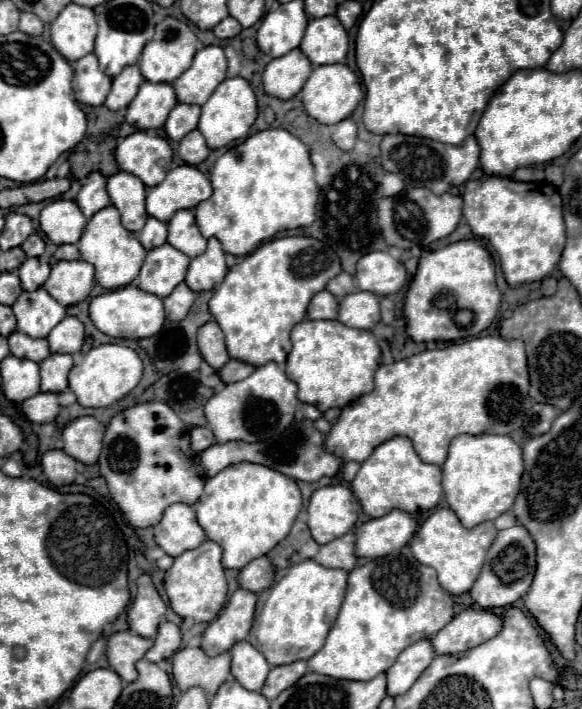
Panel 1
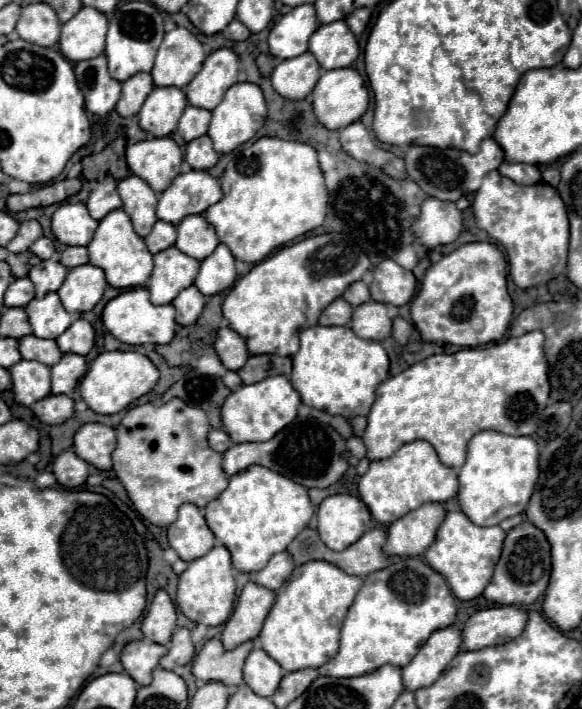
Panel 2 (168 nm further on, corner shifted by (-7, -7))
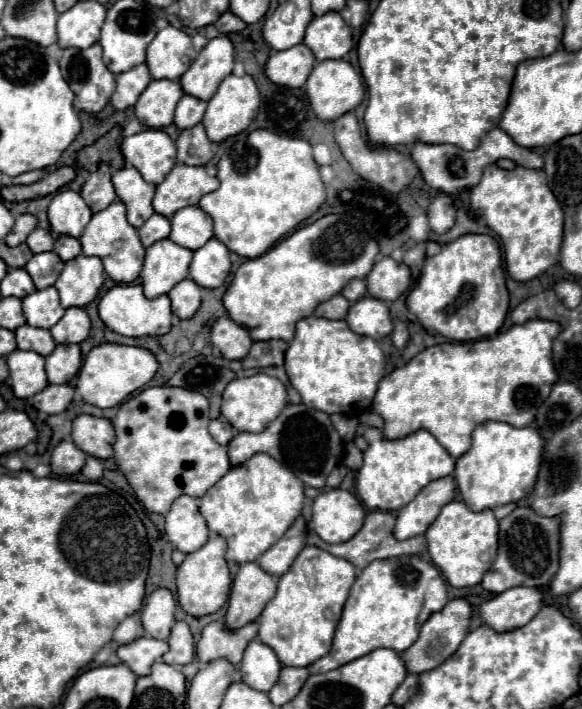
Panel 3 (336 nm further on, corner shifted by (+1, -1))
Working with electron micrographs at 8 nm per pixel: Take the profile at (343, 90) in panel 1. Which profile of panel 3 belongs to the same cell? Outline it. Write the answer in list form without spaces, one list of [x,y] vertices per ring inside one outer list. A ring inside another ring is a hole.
[[[342,59],[340,61],[320,61],[306,81],[308,99],[312,103],[314,113],[322,121],[334,121],[336,117],[356,109],[364,99],[364,91],[366,91],[364,83],[360,75],[356,73],[356,69],[348,61],[342,61]]]

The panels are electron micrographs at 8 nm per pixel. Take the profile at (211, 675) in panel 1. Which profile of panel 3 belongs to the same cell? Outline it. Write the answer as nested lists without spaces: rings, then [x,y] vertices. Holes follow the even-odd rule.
[[[218,621],[206,625],[202,631],[202,637],[196,645],[200,663],[206,665],[218,657],[226,657],[228,661],[238,665],[242,661],[244,649],[258,635],[258,633],[254,633],[254,627],[258,631],[256,623],[248,623],[248,625],[240,627],[238,631],[228,629],[224,623],[218,623]]]

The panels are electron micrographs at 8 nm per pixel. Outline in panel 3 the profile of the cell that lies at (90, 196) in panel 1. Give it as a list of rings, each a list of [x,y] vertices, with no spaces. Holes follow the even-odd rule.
[[[100,163],[100,167],[88,177],[88,181],[84,183],[80,195],[84,197],[86,205],[96,213],[106,209],[112,201],[116,201],[116,193],[112,187],[112,169],[108,163]]]

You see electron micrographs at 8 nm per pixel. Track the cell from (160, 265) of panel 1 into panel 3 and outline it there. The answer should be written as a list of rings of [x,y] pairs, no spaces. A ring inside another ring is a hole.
[[[170,239],[158,241],[146,249],[144,267],[140,273],[144,295],[148,299],[166,295],[176,283],[188,277],[192,251],[176,245]]]

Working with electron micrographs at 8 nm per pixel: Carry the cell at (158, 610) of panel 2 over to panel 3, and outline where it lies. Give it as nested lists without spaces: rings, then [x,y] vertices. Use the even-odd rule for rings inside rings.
[[[156,589],[152,595],[148,595],[142,609],[142,625],[146,633],[154,639],[166,641],[174,625],[174,611],[176,601],[168,589]]]

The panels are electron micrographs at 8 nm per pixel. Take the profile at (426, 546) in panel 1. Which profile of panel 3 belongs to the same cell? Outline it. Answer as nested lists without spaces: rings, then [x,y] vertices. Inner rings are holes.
[[[450,501],[442,507],[438,519],[426,531],[426,545],[434,565],[444,573],[454,587],[478,585],[484,573],[490,569],[498,551],[498,519],[492,509],[480,513],[470,511],[462,501]]]

